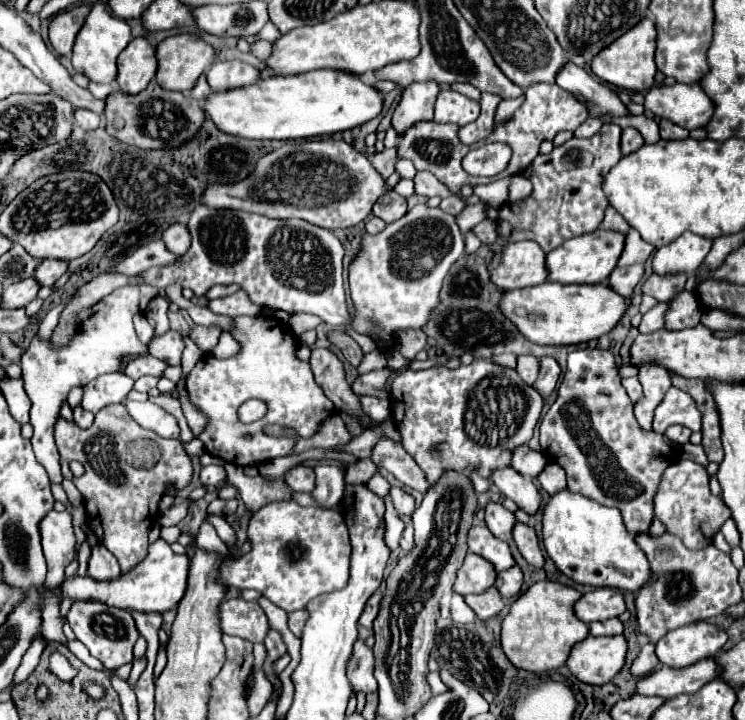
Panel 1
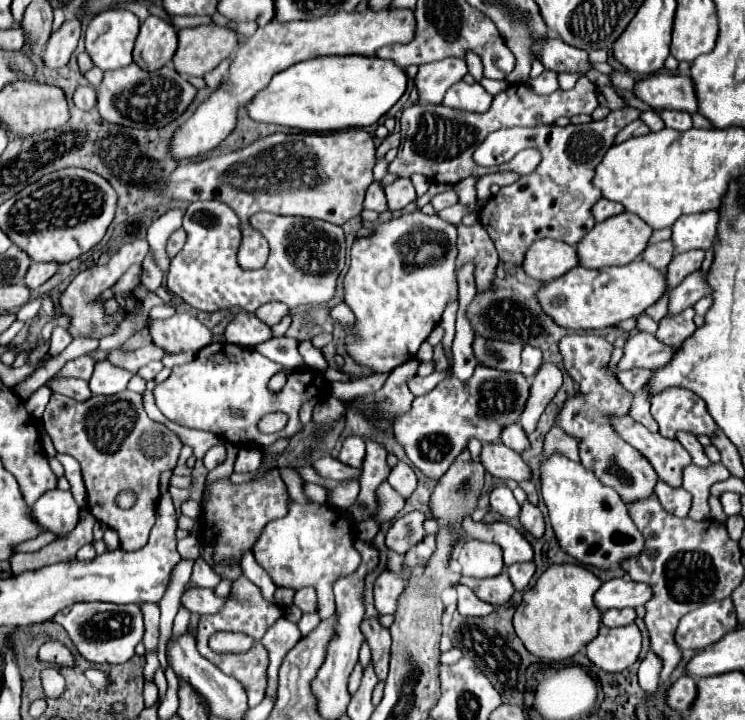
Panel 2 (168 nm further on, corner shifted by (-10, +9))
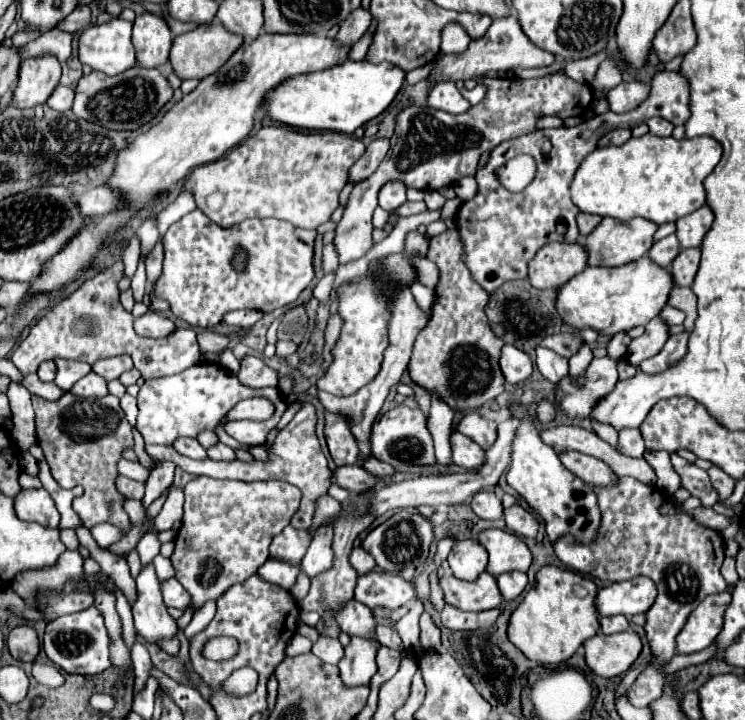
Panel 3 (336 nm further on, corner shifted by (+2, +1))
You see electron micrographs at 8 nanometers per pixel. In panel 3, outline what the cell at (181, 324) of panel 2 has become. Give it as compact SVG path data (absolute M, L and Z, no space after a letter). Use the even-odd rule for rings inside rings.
M148 309L142 317L134 321L134 329L144 337L164 337L170 335L176 329L176 325L172 319L164 317L162 313Z

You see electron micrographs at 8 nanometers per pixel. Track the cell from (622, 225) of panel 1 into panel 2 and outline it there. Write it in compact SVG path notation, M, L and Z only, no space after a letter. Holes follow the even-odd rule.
M608 199L598 201L598 203L596 203L596 207L592 209L592 213L594 213L596 221L604 221L604 219L608 219L608 217L614 217L614 215L622 213L622 211L624 211L624 205L616 203L616 201L608 201Z

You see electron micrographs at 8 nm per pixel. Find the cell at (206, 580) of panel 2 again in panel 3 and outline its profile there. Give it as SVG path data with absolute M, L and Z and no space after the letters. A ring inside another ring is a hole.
M207 601L200 612L197 612L192 621L190 621L190 625L184 629L184 635L186 635L186 639L190 641L194 635L198 635L206 625L210 623L210 621L214 618L216 613L216 601Z

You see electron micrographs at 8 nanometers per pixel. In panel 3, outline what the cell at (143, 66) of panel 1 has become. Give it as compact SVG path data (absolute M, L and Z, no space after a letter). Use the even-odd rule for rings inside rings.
M142 13L134 21L132 43L136 49L136 61L142 67L160 67L168 61L172 33L160 15Z

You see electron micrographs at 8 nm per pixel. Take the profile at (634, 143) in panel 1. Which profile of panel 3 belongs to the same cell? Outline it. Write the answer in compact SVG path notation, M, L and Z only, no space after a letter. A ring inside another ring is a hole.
M614 129L612 133L606 133L600 141L598 147L608 147L608 145L622 145L630 139L630 129Z

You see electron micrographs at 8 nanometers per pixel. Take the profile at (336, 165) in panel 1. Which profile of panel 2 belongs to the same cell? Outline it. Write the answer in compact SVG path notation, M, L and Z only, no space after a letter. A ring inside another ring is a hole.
M346 129L346 131L334 131L334 133L274 133L270 137L264 137L264 139L258 139L256 143L240 149L240 151L234 151L234 153L226 153L226 155L216 155L216 157L208 157L204 161L198 161L198 163L190 163L190 165L182 165L178 167L178 171L174 171L170 175L170 179L166 181L166 195L168 197L174 197L174 199L182 199L182 201L208 201L208 199L216 199L216 201L222 201L226 203L228 207L236 209L236 215L242 219L242 245L240 245L240 253L238 253L238 261L244 269L258 269L264 265L266 257L269 255L269 244L264 236L257 230L250 227L248 223L248 217L252 213L258 213L258 211L270 211L270 213L276 213L276 215L298 215L298 217L310 217L310 219L322 219L322 221L328 221L328 223L334 223L334 225L344 225L348 219L352 217L358 217L362 213L362 205L364 205L364 197L366 197L366 191L370 187L370 183L374 181L374 169L376 165L376 145L372 141L372 135L366 133L364 129Z

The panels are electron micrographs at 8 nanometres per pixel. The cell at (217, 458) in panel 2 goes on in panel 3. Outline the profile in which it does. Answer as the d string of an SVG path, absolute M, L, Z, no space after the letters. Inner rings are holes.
M178 437L172 445L174 445L174 449L178 453L182 453L182 455L186 455L190 459L204 459L204 457L208 457L206 449L192 437Z

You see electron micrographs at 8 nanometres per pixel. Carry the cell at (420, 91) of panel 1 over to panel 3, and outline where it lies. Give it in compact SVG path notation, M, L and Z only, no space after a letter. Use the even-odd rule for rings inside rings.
M506 15L500 19L494 19L492 25L488 27L488 31L478 37L472 39L468 49L464 53L454 53L454 55L444 55L438 65L434 67L432 75L440 77L444 81L466 81L474 75L484 75L490 71L512 71L518 67L542 67L542 65L552 65L554 63L554 55L550 55L548 51L536 49L536 45L532 45L528 41L528 37L524 37L518 19L514 15Z

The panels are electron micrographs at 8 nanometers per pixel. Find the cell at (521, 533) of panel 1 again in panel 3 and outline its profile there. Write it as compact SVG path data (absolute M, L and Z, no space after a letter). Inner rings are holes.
M512 505L510 509L504 509L504 519L506 519L506 527L522 537L536 537L538 533L538 521L536 517L526 511L520 505Z

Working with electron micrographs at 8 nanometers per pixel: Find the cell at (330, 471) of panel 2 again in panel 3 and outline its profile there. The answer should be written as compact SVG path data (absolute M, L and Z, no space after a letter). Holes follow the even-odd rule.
M346 465L346 467L338 467L334 471L334 483L338 483L340 487L348 489L350 493L358 495L358 493L364 493L368 489L374 489L382 483L382 479L378 479L376 475L368 473L366 469L358 467L358 465Z

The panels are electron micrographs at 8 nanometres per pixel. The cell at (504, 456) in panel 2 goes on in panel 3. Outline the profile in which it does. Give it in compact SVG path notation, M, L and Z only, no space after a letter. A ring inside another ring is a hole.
M454 431L450 435L450 445L452 445L452 461L456 465L462 465L466 469L478 469L484 463L484 449L480 449L480 445L464 437L462 433Z

